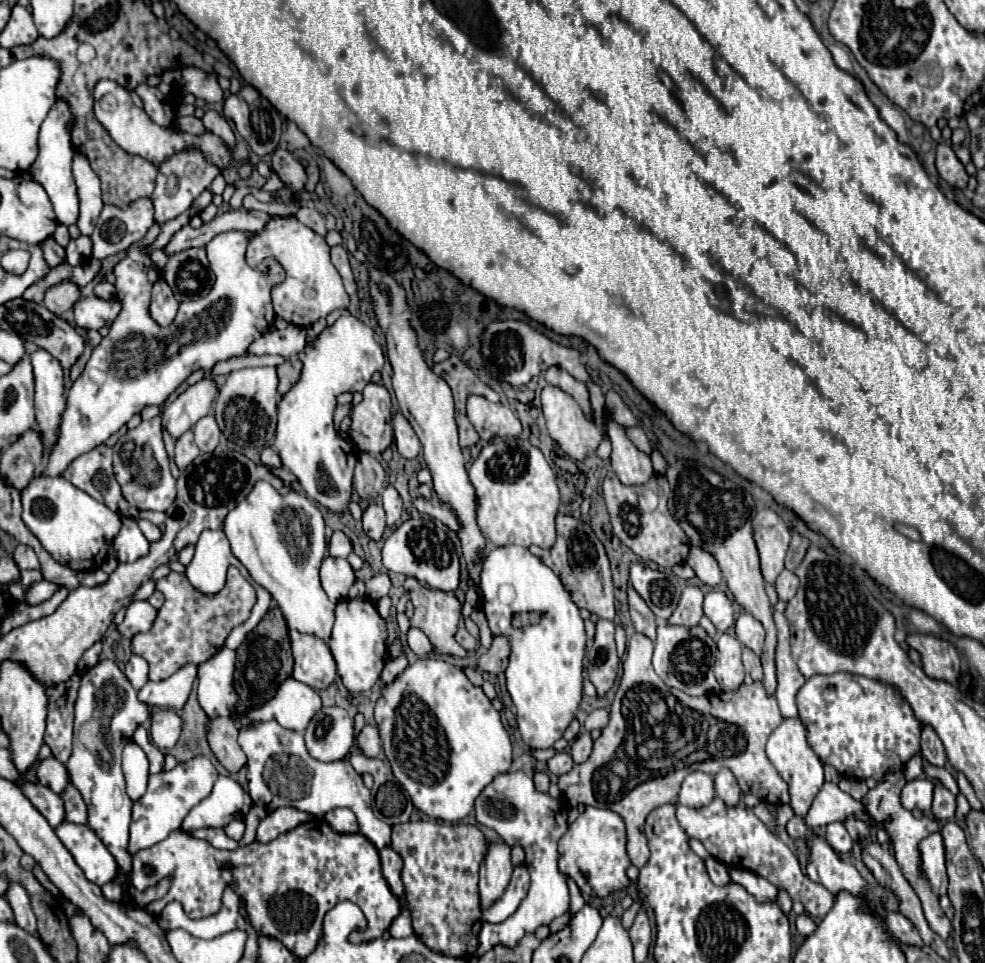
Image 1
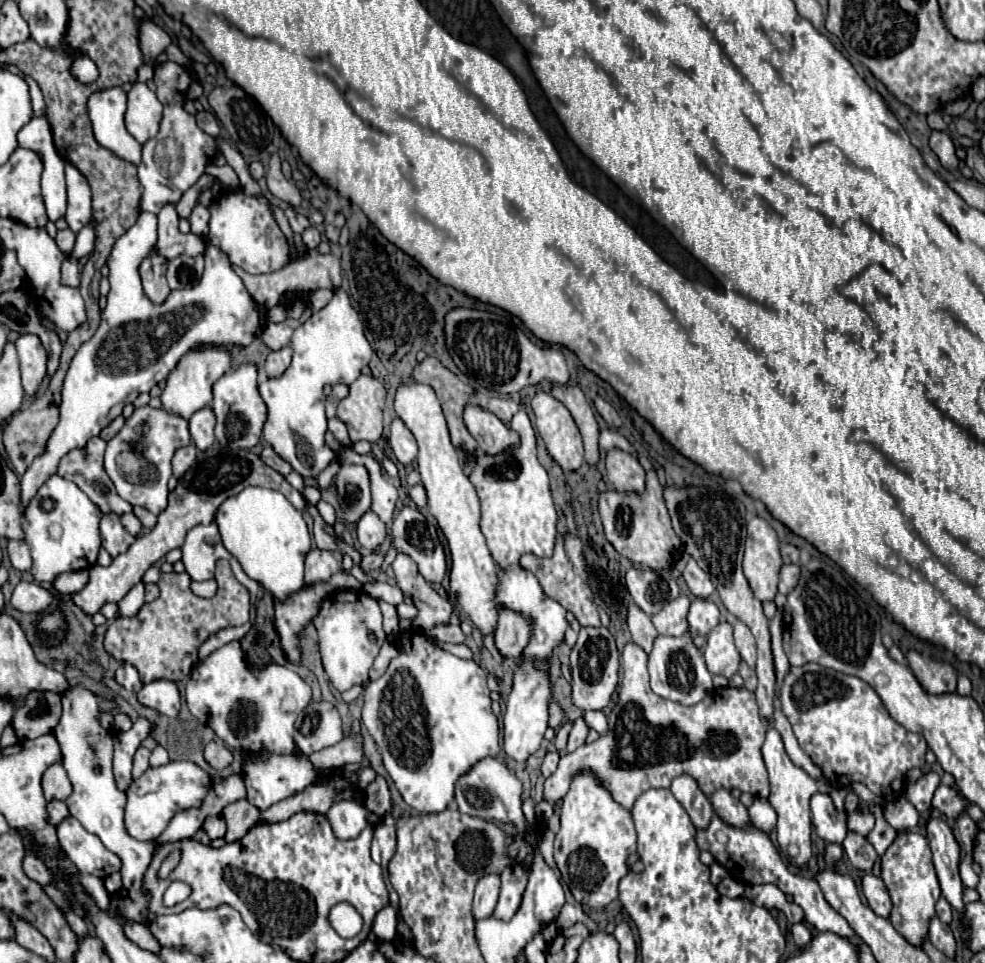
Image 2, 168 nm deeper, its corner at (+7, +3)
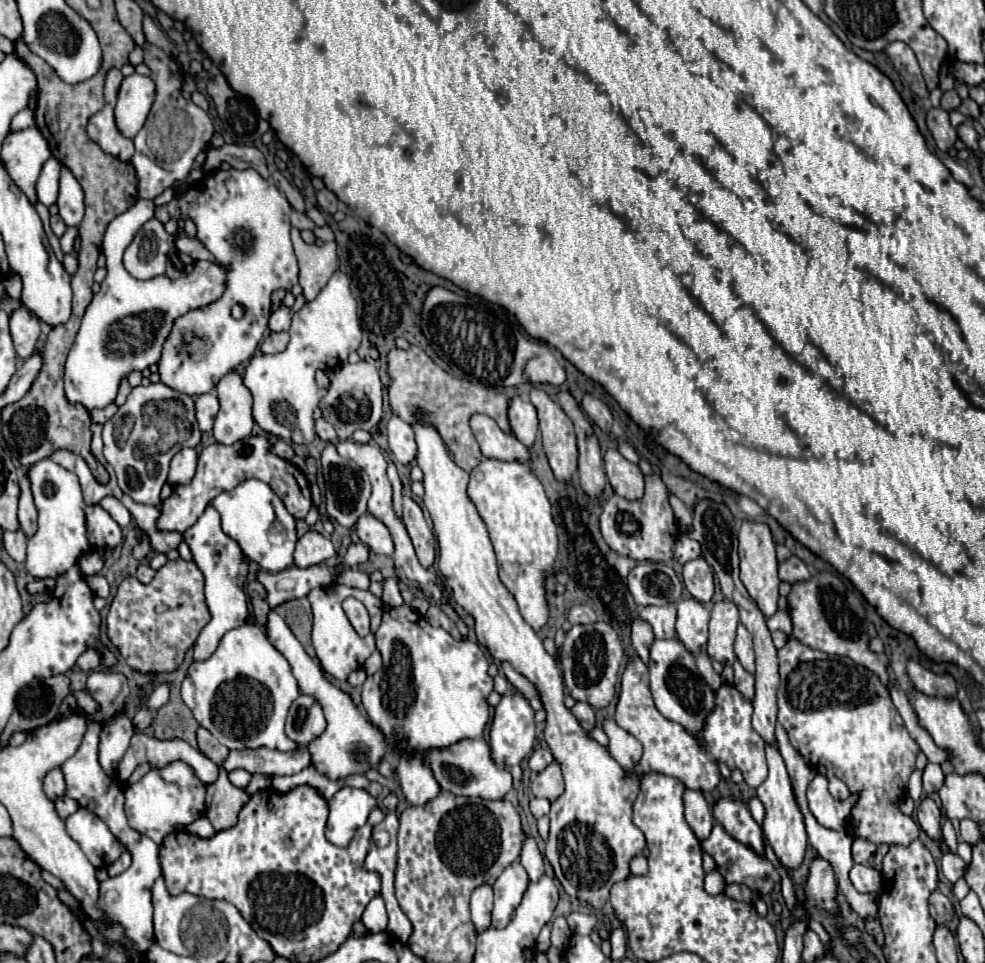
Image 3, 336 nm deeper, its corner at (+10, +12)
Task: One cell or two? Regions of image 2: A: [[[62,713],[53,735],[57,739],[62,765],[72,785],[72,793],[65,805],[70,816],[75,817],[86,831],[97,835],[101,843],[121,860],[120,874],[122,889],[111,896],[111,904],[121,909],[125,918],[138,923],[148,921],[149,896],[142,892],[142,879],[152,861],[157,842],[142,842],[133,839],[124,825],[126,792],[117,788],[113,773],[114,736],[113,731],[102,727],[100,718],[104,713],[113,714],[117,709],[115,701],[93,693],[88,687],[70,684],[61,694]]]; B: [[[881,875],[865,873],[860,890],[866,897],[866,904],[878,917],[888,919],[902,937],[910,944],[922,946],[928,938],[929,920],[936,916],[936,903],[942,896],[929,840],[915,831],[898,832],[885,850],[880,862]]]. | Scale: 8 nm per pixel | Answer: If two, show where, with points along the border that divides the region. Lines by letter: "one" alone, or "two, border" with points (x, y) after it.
A: one
B: two, border (879, 878), (882, 880), (892, 903), (889, 919)

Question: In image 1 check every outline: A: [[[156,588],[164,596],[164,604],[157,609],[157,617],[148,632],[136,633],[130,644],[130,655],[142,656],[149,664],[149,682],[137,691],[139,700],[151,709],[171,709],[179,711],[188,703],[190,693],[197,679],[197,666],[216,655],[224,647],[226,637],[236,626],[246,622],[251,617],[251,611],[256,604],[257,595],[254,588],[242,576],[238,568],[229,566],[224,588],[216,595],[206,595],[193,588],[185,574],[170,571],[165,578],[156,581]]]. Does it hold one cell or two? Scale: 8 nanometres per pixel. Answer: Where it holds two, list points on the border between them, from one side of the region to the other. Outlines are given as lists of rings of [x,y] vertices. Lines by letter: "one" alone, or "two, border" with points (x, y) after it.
A: two, border (196, 666), (193, 663), (186, 663), (163, 679), (149, 681)

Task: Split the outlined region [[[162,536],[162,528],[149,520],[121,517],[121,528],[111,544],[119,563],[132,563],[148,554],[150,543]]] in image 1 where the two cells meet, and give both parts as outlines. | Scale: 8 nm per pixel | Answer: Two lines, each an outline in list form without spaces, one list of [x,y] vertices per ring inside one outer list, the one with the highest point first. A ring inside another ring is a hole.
[[[136,516],[121,517],[121,528],[111,547],[119,563],[132,563],[148,554],[150,543],[140,531]]]
[[[137,518],[138,527],[140,527],[140,531],[144,534],[144,537],[147,538],[148,541],[155,542],[160,539],[162,536],[162,528],[152,524],[149,520],[139,519]]]

